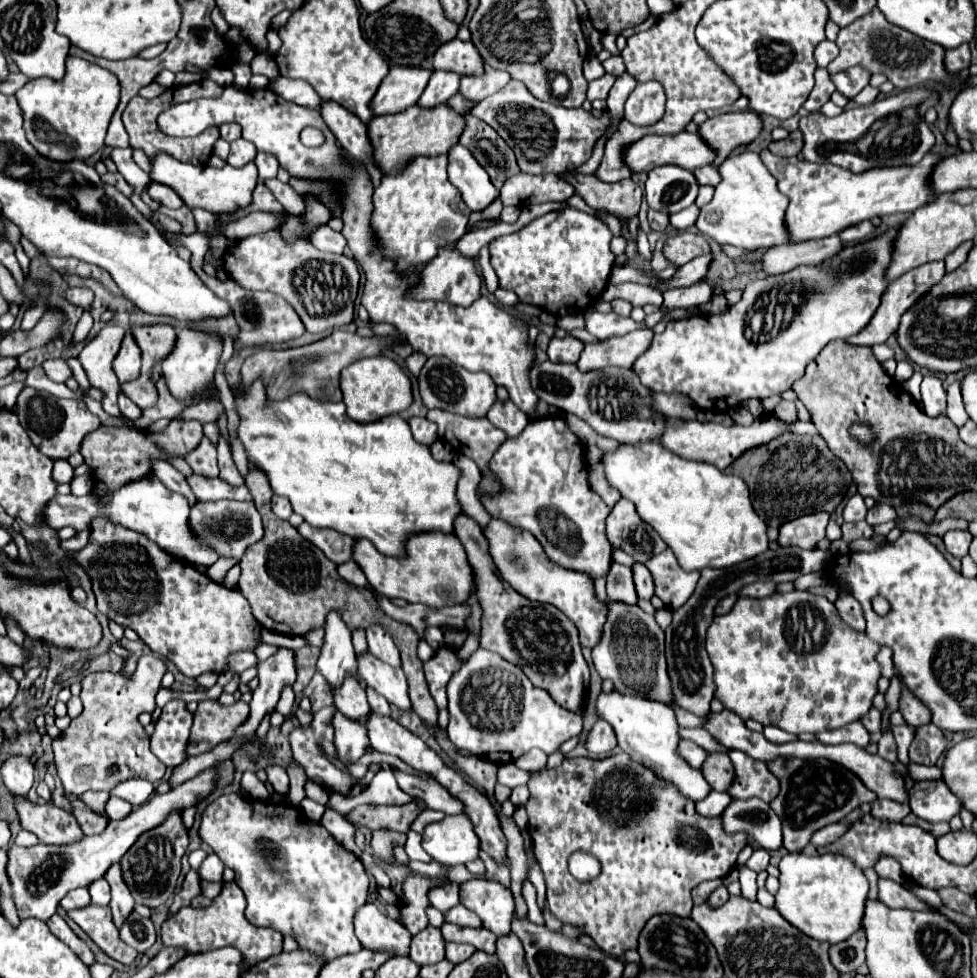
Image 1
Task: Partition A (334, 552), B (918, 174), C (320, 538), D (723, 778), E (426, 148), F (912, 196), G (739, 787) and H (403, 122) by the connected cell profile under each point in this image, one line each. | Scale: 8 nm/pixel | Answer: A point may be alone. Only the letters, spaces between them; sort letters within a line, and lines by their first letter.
A C
B F
D
E H
G

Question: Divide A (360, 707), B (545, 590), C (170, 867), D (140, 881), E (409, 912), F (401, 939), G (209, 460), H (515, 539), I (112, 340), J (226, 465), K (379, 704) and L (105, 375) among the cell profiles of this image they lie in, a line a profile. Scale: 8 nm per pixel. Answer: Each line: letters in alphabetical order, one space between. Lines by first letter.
A
B H
C D
E
F
G
I L
J
K

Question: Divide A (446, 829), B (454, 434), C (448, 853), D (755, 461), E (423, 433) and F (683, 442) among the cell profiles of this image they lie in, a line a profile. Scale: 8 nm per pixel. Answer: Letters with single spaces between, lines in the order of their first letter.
A C
B
D
E
F

